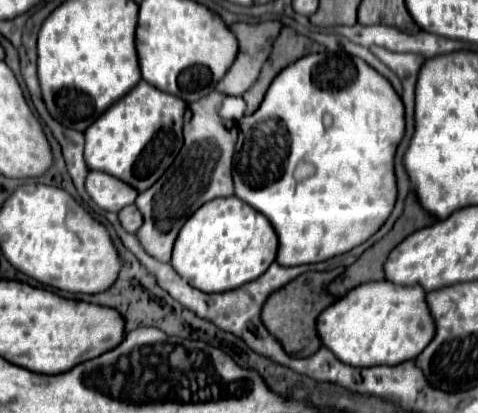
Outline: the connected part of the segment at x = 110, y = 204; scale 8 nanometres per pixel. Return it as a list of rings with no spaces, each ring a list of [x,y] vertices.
[[[90,172],[86,190],[92,200],[108,212],[120,212],[124,206],[134,204],[134,200],[138,198],[138,190],[104,172]]]

